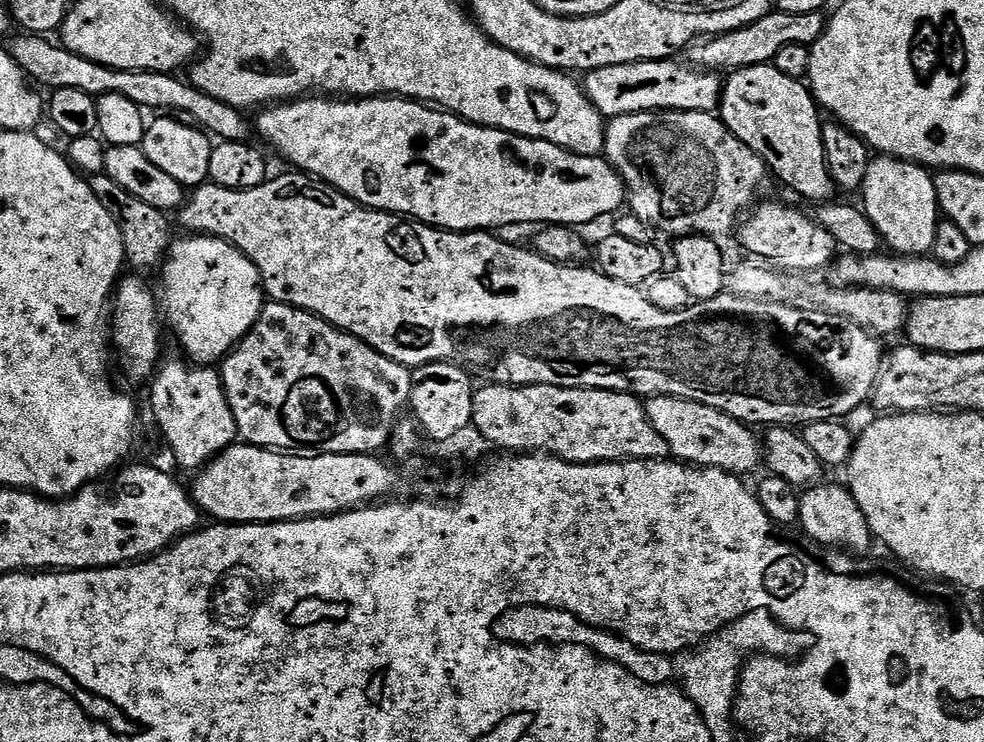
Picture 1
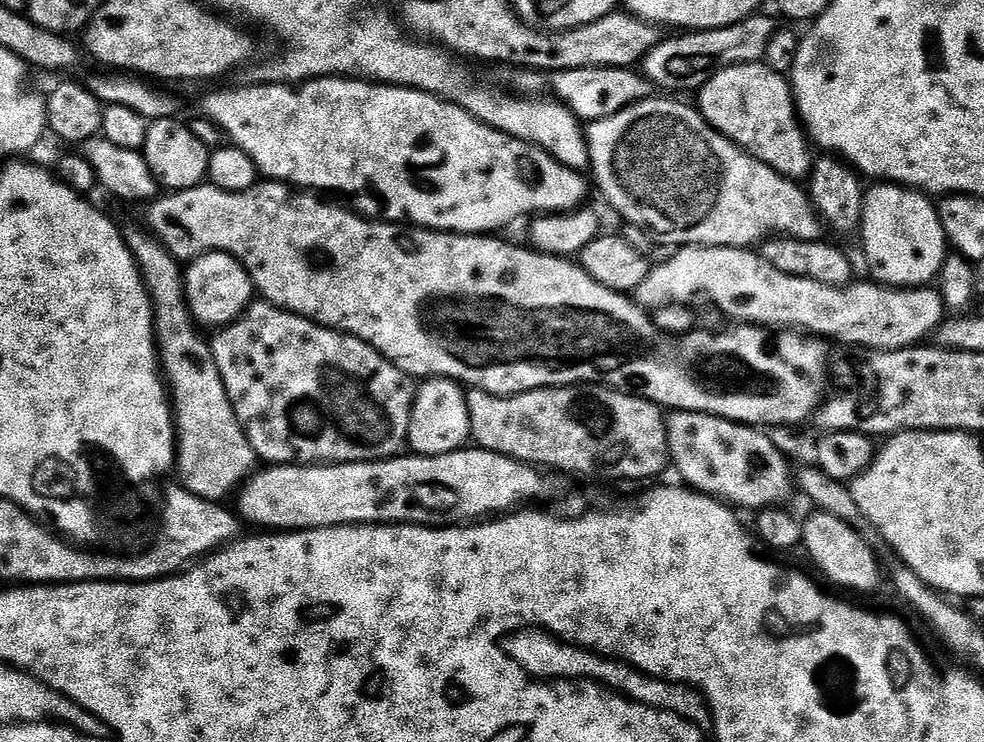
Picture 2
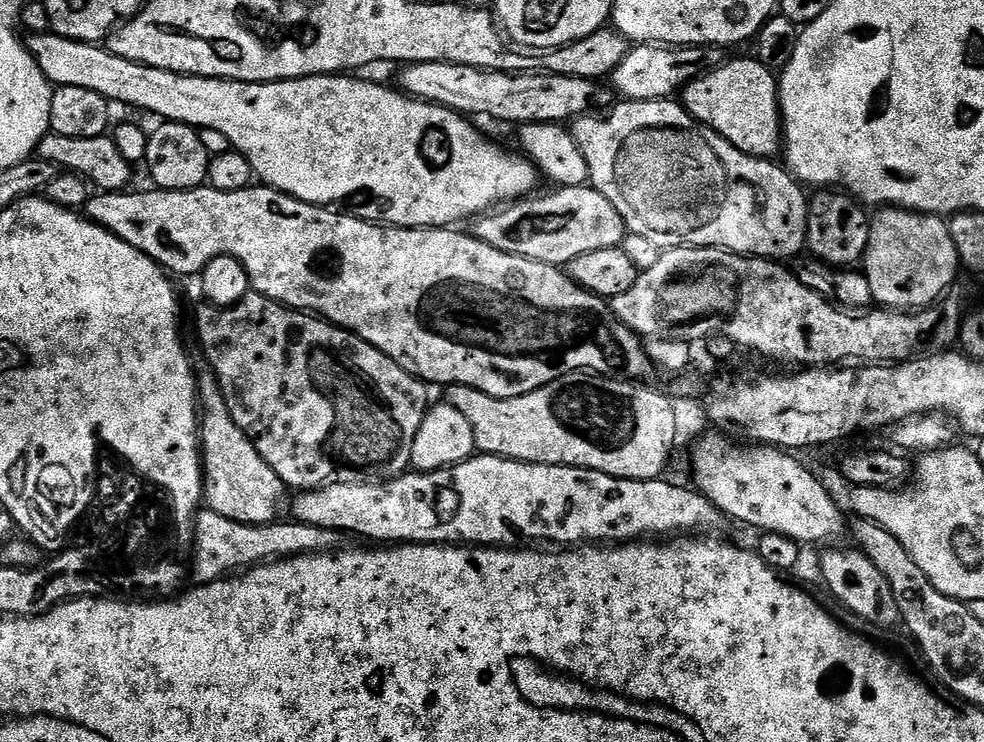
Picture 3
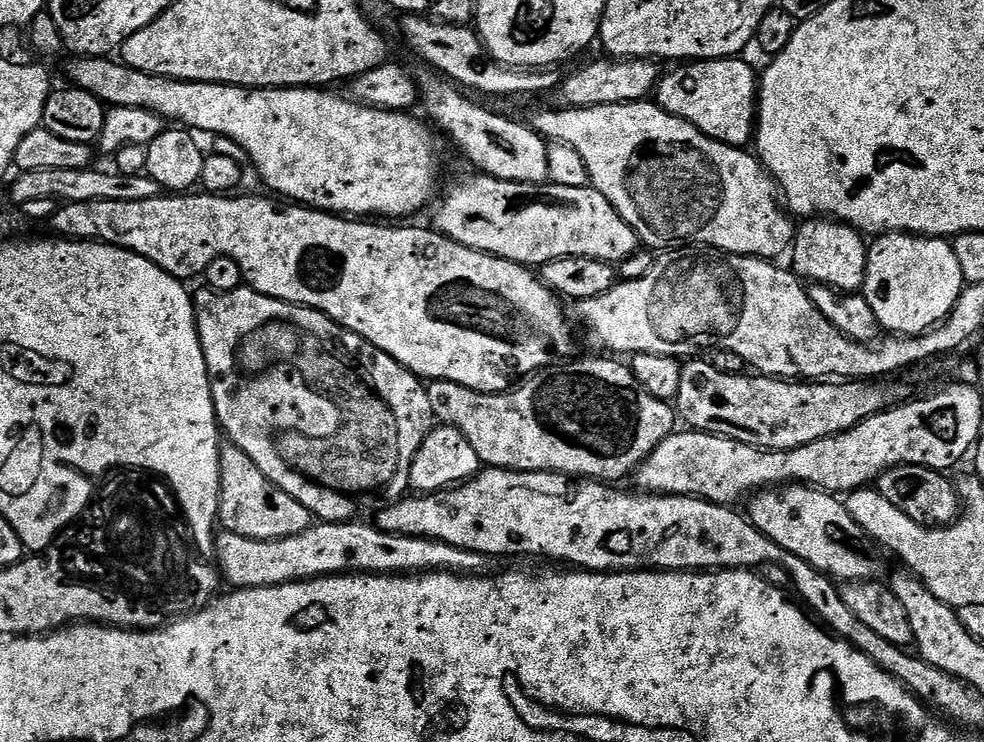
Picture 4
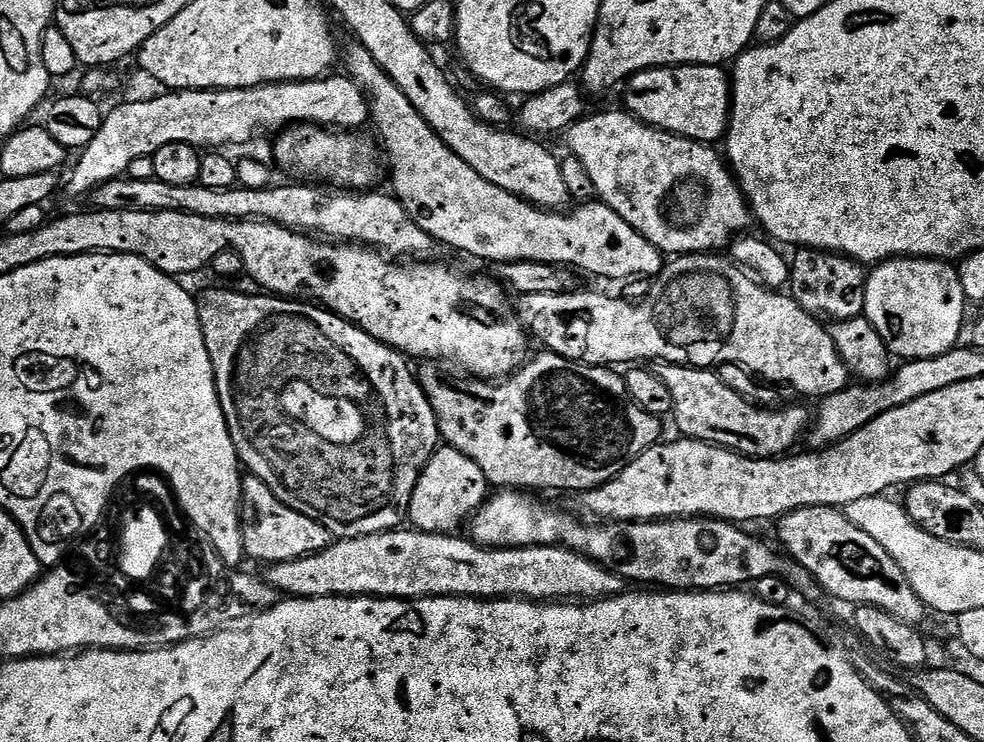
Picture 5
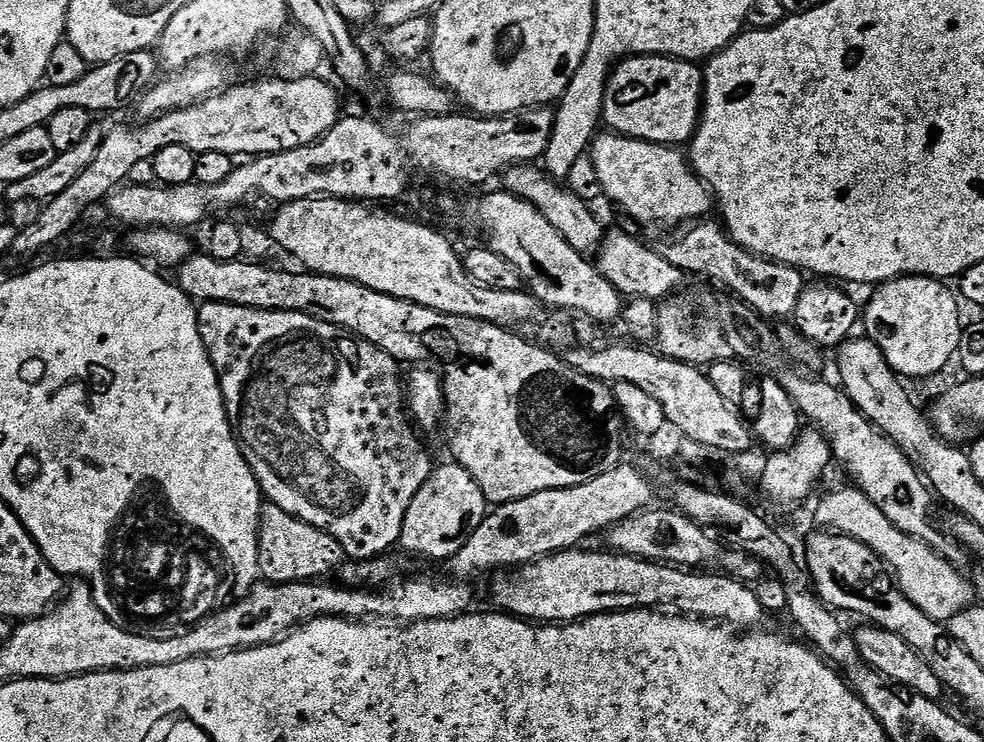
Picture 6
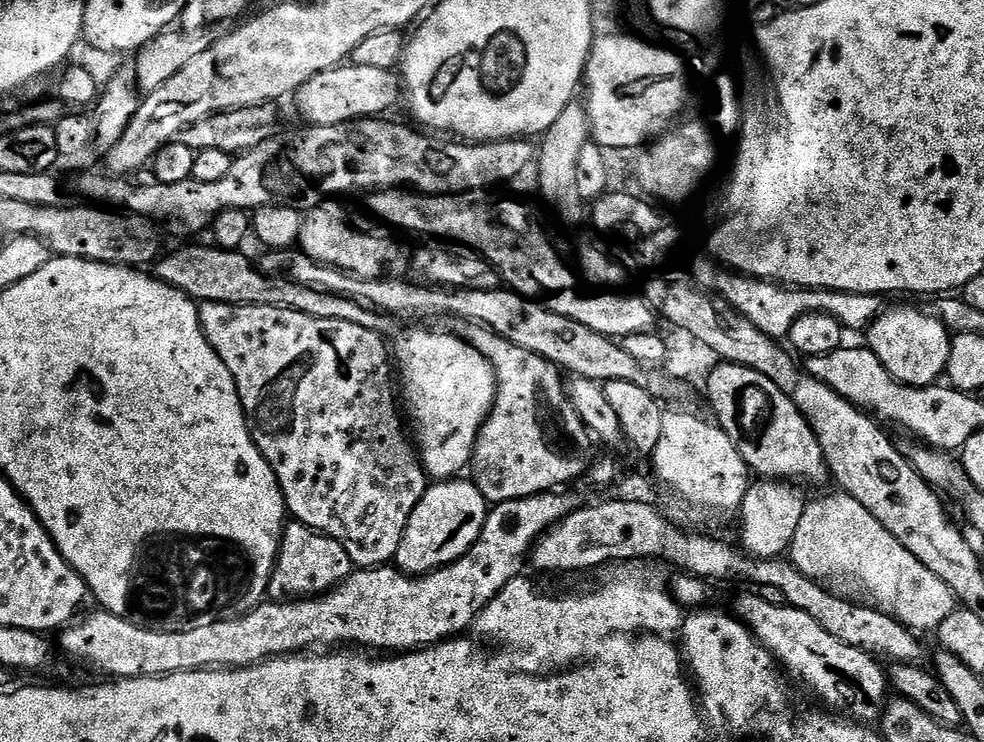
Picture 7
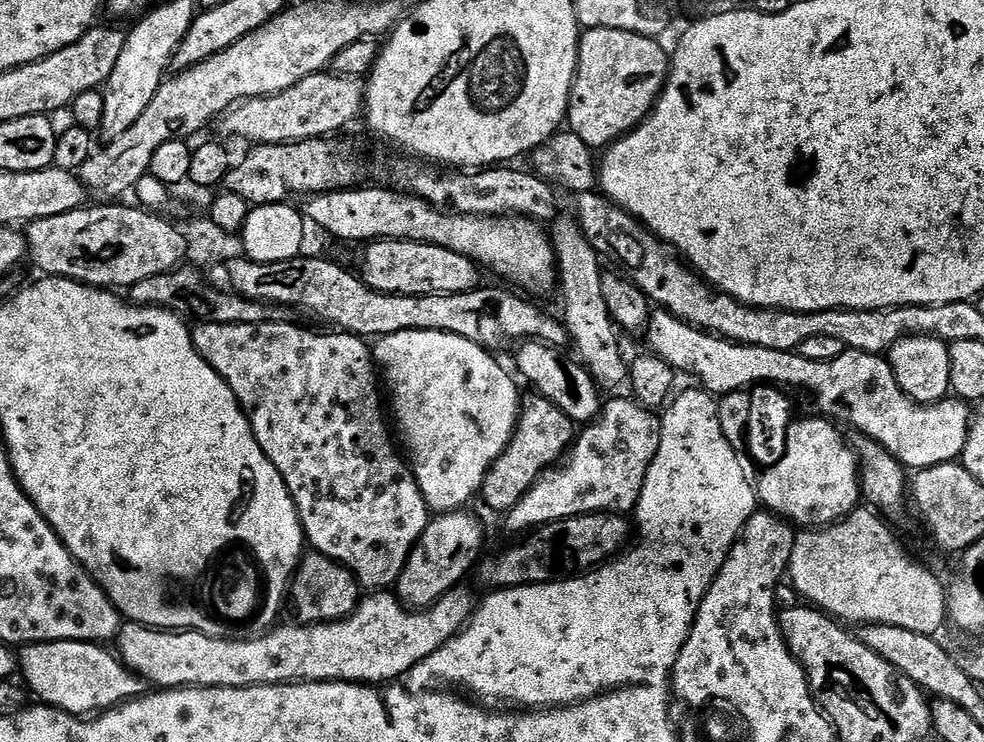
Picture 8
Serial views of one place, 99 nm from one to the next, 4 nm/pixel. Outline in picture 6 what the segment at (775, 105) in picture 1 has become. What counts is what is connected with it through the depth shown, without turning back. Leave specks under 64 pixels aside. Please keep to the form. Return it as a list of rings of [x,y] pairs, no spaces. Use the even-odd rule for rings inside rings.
[[[630,56],[620,61],[612,70],[612,77],[604,91],[603,123],[618,136],[629,136],[631,140],[645,140],[651,144],[666,144],[669,146],[684,146],[691,141],[700,127],[700,117],[704,107],[704,74],[699,63],[690,60],[676,60],[673,56]]]

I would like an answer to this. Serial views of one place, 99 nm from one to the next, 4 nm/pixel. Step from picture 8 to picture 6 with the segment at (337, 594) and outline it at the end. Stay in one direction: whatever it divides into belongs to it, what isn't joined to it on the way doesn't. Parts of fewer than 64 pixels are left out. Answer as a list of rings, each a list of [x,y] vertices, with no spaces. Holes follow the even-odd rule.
[[[268,502],[260,513],[260,574],[270,584],[303,584],[339,573],[346,557],[342,546],[330,533],[318,530]]]

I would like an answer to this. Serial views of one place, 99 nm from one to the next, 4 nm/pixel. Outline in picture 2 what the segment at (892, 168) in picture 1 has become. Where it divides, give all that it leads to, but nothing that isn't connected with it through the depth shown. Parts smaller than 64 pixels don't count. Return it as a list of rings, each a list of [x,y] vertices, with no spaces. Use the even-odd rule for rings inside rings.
[[[891,182],[873,183],[865,191],[864,216],[858,232],[864,235],[864,256],[873,281],[890,288],[922,288],[939,277],[950,245],[942,230],[937,205],[931,202],[925,193]]]

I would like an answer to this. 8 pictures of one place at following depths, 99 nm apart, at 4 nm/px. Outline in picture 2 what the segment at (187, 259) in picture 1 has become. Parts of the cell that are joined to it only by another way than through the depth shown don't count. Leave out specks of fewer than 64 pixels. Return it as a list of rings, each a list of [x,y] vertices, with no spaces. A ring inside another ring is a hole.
[[[205,252],[191,261],[184,272],[184,289],[196,323],[211,330],[219,330],[240,319],[254,300],[254,285],[248,271],[225,252]]]

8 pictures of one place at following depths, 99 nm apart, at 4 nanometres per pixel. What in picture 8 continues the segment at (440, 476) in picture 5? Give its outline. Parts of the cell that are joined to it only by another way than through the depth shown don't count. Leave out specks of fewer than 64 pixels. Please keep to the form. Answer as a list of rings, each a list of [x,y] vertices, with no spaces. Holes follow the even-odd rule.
[[[468,510],[436,514],[429,519],[422,538],[412,547],[402,574],[396,579],[394,595],[406,608],[419,610],[434,606],[464,575],[477,567],[484,548],[484,528]]]

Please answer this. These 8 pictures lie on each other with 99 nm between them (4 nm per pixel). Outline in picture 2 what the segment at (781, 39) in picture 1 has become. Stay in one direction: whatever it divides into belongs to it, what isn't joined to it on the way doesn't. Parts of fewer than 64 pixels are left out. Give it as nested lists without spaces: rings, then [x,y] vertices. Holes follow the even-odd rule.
[[[764,15],[747,16],[734,26],[701,32],[688,30],[683,34],[669,35],[672,36],[669,40],[668,37],[661,39],[660,43],[644,55],[642,61],[644,77],[657,89],[665,88],[668,91],[665,93],[668,94],[695,93],[707,80],[714,78],[714,74],[722,70],[739,64],[761,63],[766,54],[766,46],[770,46],[770,38],[774,38],[778,30],[777,17]]]

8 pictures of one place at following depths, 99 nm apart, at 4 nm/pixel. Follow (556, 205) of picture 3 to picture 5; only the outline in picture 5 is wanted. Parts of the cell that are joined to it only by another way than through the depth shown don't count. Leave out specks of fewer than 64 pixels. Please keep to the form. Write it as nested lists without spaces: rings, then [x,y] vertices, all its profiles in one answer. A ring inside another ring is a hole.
[[[349,44],[348,53],[342,56],[342,72],[364,91],[368,100],[371,127],[376,127],[379,143],[382,148],[384,143],[388,164],[392,167],[391,195],[437,245],[444,247],[445,244],[480,260],[492,260],[493,265],[515,260],[566,264],[573,270],[589,272],[604,280],[632,280],[635,276],[656,278],[664,271],[665,253],[603,202],[577,203],[576,212],[545,210],[486,182],[482,174],[462,162],[462,158],[438,138],[426,118],[414,110],[410,98],[398,90],[372,55],[361,44]]]

